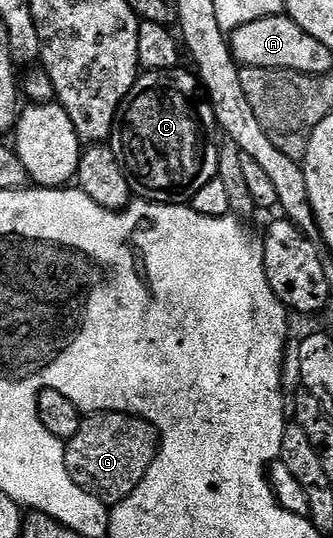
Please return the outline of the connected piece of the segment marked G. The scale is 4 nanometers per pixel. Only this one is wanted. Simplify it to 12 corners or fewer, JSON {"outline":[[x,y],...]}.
{"outline":[[129,413],[84,416],[67,471],[104,502],[123,501],[157,452]]}

